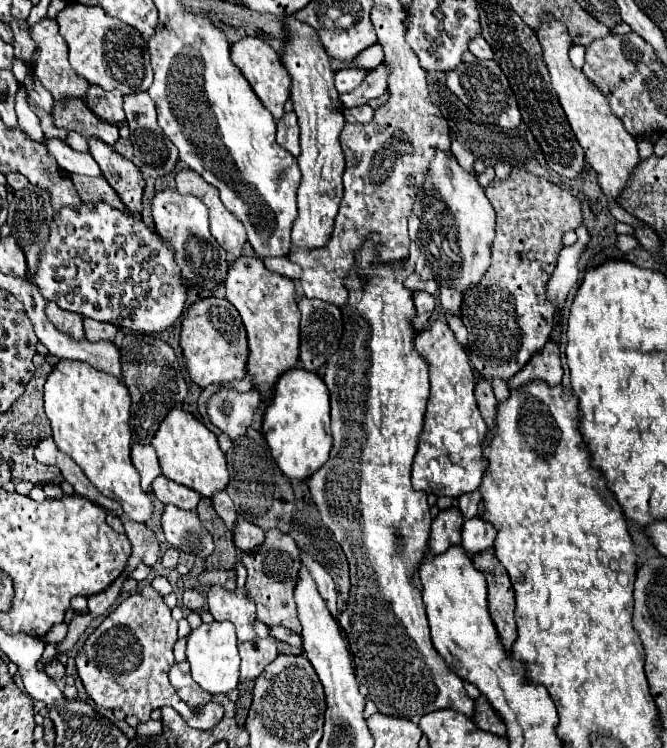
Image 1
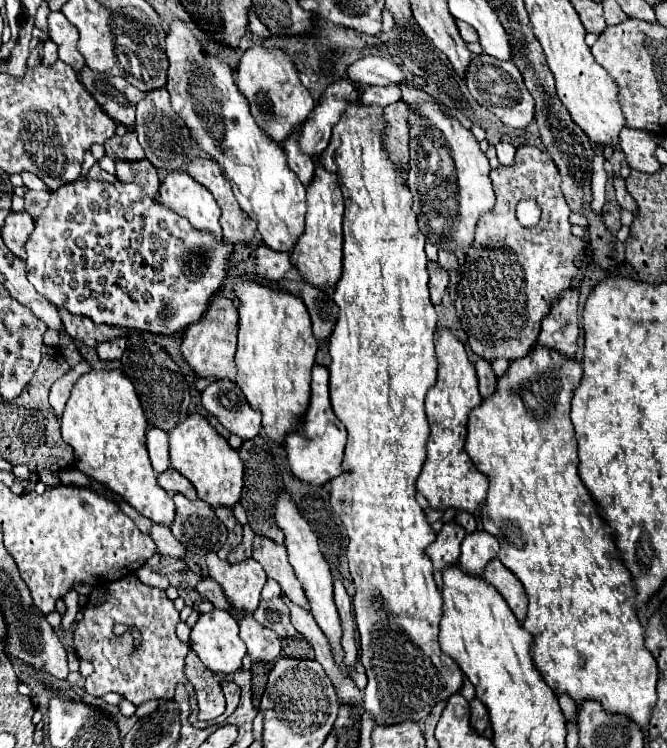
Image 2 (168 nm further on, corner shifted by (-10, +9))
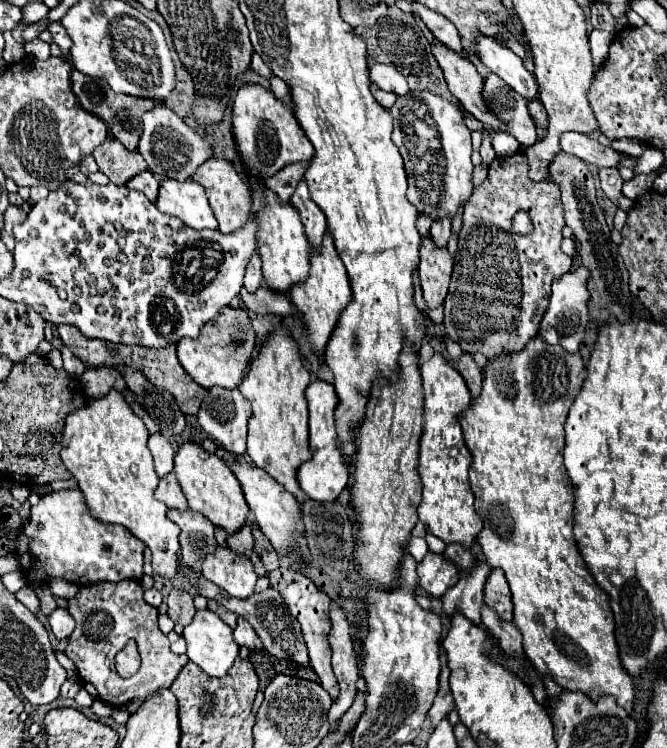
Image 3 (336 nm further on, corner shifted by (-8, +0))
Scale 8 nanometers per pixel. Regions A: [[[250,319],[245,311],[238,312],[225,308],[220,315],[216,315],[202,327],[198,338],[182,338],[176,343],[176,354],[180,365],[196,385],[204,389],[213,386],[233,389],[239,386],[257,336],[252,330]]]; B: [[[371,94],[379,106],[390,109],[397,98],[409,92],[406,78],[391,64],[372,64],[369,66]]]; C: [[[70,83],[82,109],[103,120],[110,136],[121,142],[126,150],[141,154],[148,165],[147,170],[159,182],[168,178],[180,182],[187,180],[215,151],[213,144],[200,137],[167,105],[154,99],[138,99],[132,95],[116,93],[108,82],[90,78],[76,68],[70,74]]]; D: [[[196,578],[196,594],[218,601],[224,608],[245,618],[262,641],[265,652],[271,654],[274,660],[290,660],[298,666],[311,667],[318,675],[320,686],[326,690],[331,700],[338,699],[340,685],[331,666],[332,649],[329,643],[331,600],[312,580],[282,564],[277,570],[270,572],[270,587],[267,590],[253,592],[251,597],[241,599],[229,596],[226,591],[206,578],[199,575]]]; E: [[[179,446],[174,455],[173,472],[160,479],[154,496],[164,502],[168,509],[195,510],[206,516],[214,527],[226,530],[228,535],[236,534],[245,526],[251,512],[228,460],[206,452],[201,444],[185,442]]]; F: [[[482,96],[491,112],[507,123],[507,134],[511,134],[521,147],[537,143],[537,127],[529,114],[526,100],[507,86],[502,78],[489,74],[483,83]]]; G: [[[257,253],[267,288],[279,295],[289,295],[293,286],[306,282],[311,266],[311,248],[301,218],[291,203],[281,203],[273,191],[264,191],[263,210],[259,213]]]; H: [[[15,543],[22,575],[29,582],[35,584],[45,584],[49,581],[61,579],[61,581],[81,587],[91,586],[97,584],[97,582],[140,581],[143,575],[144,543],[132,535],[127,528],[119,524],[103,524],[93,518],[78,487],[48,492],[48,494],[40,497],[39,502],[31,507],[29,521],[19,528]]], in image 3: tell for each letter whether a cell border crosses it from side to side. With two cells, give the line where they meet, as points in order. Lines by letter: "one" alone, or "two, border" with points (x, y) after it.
A: one
B: two, border (371, 83), (381, 89), (394, 93), (398, 97)
C: two, border (158, 102), (141, 116), (142, 131), (138, 139), (137, 150)
D: two, border (270, 586), (281, 595), (287, 610), (298, 622), (310, 666)
E: two, border (173, 470), (181, 489), (189, 508)
F: one
G: one
H: one

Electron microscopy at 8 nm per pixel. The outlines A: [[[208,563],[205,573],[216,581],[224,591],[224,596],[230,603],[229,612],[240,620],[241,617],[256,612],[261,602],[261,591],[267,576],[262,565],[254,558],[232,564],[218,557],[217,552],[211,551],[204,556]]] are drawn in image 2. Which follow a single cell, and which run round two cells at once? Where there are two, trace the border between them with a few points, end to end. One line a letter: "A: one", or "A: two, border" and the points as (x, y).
A: one

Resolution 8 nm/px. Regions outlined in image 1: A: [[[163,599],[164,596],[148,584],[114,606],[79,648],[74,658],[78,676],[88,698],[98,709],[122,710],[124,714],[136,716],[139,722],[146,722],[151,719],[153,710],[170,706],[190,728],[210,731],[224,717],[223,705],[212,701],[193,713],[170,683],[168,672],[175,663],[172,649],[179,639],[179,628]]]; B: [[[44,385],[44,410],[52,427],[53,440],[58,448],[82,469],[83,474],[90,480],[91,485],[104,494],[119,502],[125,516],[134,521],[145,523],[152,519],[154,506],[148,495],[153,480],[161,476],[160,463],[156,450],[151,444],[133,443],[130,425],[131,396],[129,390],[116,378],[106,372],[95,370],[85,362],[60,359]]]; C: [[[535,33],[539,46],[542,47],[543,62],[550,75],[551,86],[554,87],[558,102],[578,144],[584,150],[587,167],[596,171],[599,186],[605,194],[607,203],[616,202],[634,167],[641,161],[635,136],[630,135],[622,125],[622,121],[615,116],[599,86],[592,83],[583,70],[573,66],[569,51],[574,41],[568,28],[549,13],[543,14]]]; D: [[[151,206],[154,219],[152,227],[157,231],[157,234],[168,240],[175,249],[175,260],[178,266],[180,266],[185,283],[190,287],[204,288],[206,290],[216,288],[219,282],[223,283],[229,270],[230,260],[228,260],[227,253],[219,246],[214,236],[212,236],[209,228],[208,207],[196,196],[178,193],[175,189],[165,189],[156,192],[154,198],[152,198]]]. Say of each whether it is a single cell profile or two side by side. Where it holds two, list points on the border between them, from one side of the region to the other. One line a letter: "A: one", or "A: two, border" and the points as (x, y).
A: one
B: two, border (133, 443), (130, 446), (131, 463), (140, 477), (140, 486), (147, 491)
C: one
D: one

